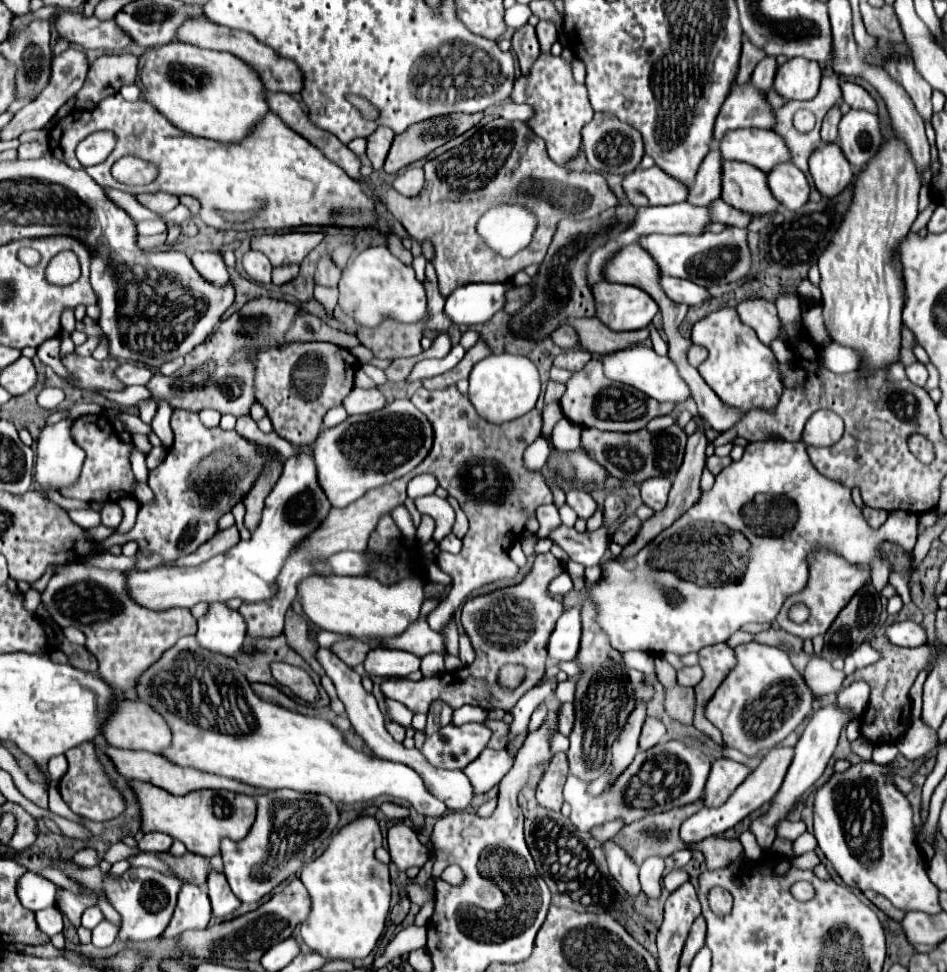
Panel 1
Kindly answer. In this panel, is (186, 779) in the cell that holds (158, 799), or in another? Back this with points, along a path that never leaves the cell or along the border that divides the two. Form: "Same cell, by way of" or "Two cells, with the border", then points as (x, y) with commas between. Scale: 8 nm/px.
Two cells, with the border (129, 781), (147, 782), (178, 796), (186, 795), (194, 790), (226, 789), (232, 792), (246, 793), (254, 797)

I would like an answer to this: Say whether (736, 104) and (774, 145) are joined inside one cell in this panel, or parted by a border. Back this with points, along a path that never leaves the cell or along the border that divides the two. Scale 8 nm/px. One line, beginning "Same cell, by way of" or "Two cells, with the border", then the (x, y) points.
Two cells, with the border (716, 143), (721, 140), (721, 137), (724, 136), (724, 134), (728, 130), (742, 128), (763, 128), (766, 130), (775, 129)

